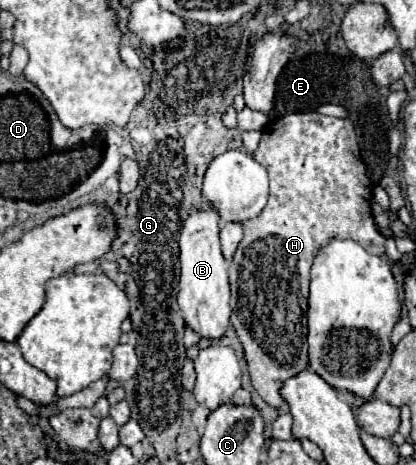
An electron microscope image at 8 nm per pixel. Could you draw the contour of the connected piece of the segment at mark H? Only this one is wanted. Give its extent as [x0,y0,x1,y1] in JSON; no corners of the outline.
[229,112,385,410]

